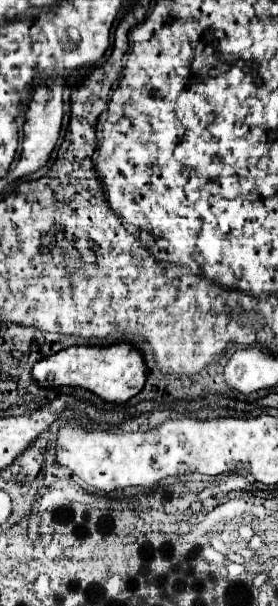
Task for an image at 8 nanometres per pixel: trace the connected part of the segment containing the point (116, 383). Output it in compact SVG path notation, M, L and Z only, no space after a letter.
M110 345L110 347L68 347L50 357L40 359L32 367L32 379L40 387L80 387L92 391L102 401L108 403L126 403L132 399L146 381L146 365L142 355L126 345Z

